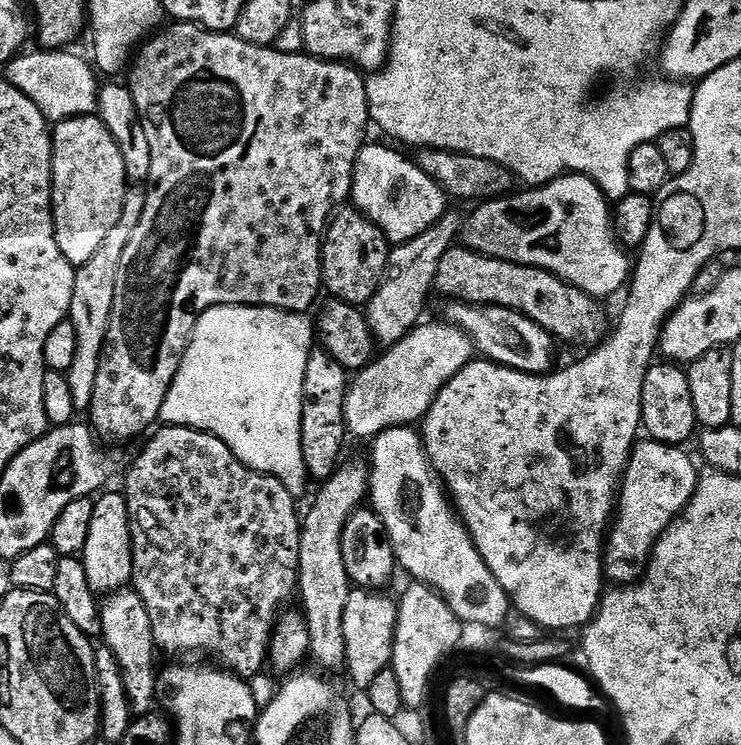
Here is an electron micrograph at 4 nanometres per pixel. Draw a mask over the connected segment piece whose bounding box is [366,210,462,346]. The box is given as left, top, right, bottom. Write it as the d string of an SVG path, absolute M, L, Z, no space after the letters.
M452 210L445 211L444 215L439 216L432 225L422 234L410 238L405 244L397 244L388 253L388 270L384 273L376 292L366 305L366 315L368 325L372 328L372 335L376 337L381 345L391 346L396 344L404 337L407 332L411 332L417 324L421 323L422 306L426 300L428 291L433 291L436 282L436 271L438 262L448 253L448 249L457 243L458 235L462 230L462 216Z

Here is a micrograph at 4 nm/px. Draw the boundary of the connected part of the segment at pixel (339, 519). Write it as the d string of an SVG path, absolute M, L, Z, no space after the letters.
M352 460L349 464L341 463L336 473L329 480L319 485L320 493L312 500L312 506L305 511L301 521L299 538L299 570L297 572L298 598L302 600L302 614L307 622L309 657L320 666L340 666L343 663L345 644L342 634L342 614L346 600L352 591L352 583L348 577L345 559L342 558L342 530L352 513L365 503L368 496L368 474L370 468L367 463Z

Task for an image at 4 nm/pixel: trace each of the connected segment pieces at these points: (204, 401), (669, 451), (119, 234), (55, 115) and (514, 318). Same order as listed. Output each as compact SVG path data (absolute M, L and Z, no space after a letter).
M265 306L205 307L196 317L196 325L160 411L160 420L165 425L199 428L226 442L246 467L278 478L297 498L303 497L304 486L310 482L302 458L302 382L308 355L314 347L314 328L310 320L308 324L308 318L299 312Z
M651 438L641 439L633 447L618 485L618 503L606 536L604 574L613 585L637 583L637 573L632 573L636 564L647 561L657 537L683 512L696 491L698 471L684 451L683 447L659 444Z
M129 187L126 202L122 206L122 215L118 217L114 230L110 230L102 246L98 246L98 254L94 254L90 262L76 268L70 319L76 327L77 357L96 358L102 351L102 345L110 326L110 314L114 310L114 286L118 282L118 266L122 262L122 250L126 250L126 242L130 242L130 234L134 234L134 229L138 227L138 218L142 218L145 195L143 187Z
M35 50L21 51L12 57L6 65L6 75L49 122L69 120L71 116L90 116L96 112L96 103L100 97L101 81L96 81L98 72L72 50Z
M448 302L444 308L443 319L460 328L472 339L473 349L483 359L500 364L503 368L513 368L519 372L548 374L553 371L552 359L556 352L552 349L554 337L542 326L538 326L521 312L503 308L497 304L470 304L467 302Z

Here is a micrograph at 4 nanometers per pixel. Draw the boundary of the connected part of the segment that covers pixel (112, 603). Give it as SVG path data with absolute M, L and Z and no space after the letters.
M135 590L113 592L105 600L108 601L105 604L103 601L98 612L103 647L112 651L122 670L122 682L128 695L128 705L137 717L145 716L153 711L154 701L158 696L158 649L152 637L150 614L146 614L146 606Z

